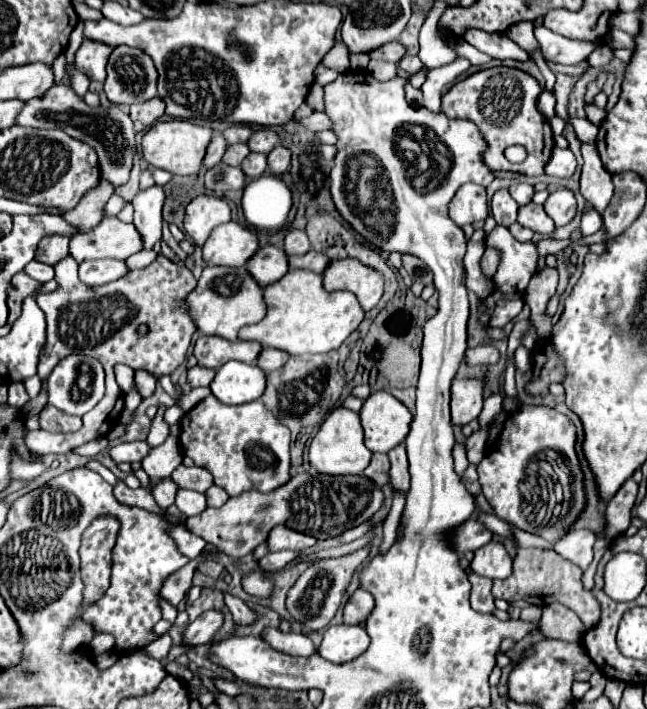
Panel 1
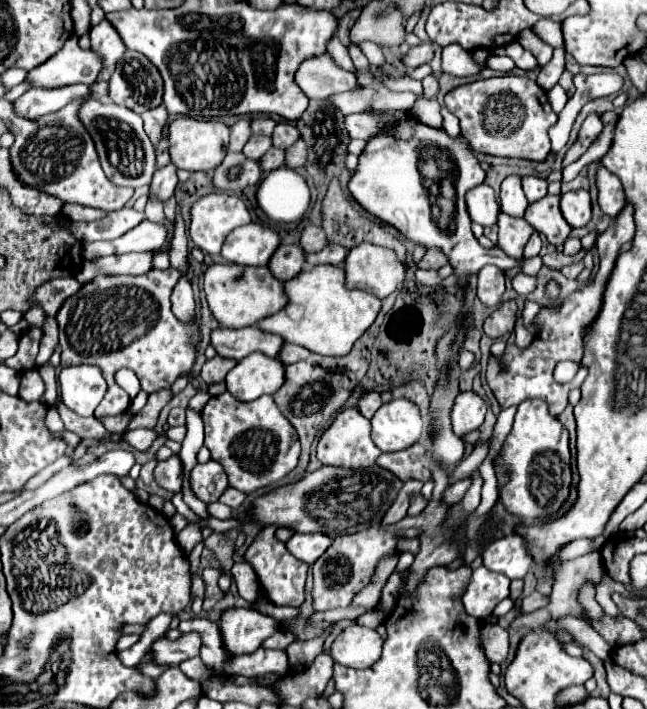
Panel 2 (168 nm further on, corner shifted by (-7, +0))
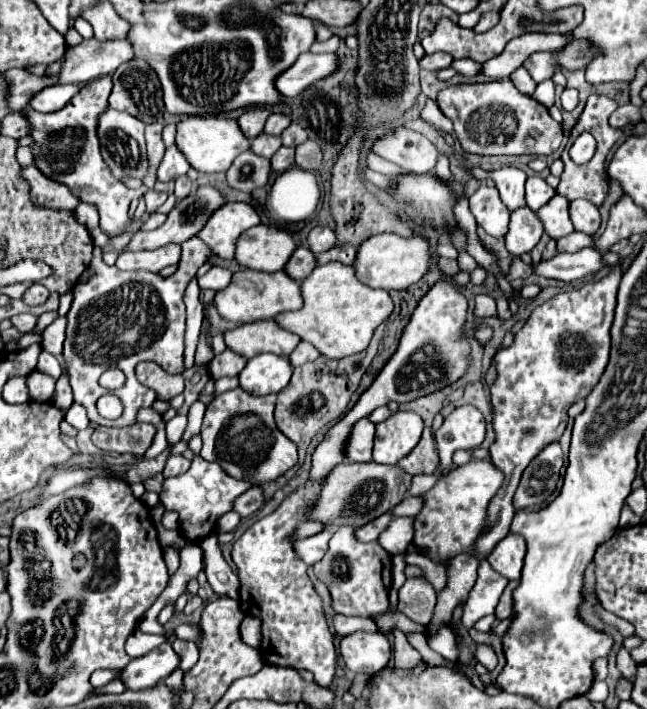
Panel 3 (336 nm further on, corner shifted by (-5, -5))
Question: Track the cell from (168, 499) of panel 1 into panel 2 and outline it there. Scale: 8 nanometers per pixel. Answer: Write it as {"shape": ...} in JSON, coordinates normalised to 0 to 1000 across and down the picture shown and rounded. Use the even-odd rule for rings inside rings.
{"shape":[[[267,640],[258,649],[249,649],[240,660],[240,677],[246,685],[264,691],[264,694],[277,694],[280,683],[283,683],[283,652],[277,649],[274,640]]]}

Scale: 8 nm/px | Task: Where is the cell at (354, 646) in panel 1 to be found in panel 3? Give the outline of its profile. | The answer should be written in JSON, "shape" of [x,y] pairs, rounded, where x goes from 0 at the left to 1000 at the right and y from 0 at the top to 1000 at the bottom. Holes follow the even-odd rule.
{"shape":[[[586,890],[580,893],[543,893],[527,901],[524,921],[533,944],[546,949],[580,952],[589,946],[604,927],[604,910]]]}

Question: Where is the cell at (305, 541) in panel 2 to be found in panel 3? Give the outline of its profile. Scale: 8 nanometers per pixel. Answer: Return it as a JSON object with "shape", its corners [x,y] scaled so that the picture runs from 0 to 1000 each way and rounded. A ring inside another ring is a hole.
{"shape":[[[496,749],[490,755],[481,755],[474,760],[462,760],[453,766],[453,774],[456,774],[456,783],[471,794],[471,797],[484,797],[487,791],[493,791],[502,777],[505,777],[505,766],[512,760],[515,749]]]}

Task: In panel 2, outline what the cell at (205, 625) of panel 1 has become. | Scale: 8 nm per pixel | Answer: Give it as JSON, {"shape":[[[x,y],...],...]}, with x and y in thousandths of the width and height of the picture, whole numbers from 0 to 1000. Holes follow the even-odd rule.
{"shape":[[[283,894],[274,903],[246,900],[233,911],[236,937],[243,939],[277,939],[280,934],[308,922],[311,900],[308,894]]]}

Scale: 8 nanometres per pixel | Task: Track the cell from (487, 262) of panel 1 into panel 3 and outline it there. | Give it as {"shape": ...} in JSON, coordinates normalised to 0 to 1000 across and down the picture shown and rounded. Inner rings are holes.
{"shape":[[[808,292],[790,300],[787,326],[781,331],[781,348],[790,360],[802,362],[805,357],[818,357],[833,343],[836,331],[839,320],[833,317],[830,303],[818,292]]]}

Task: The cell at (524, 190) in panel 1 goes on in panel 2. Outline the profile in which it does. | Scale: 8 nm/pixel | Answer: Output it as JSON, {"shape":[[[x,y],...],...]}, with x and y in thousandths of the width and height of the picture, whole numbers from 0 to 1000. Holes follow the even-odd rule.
{"shape":[[[811,248],[808,251],[808,268],[818,285],[830,285],[845,274],[845,254],[833,248]]]}

